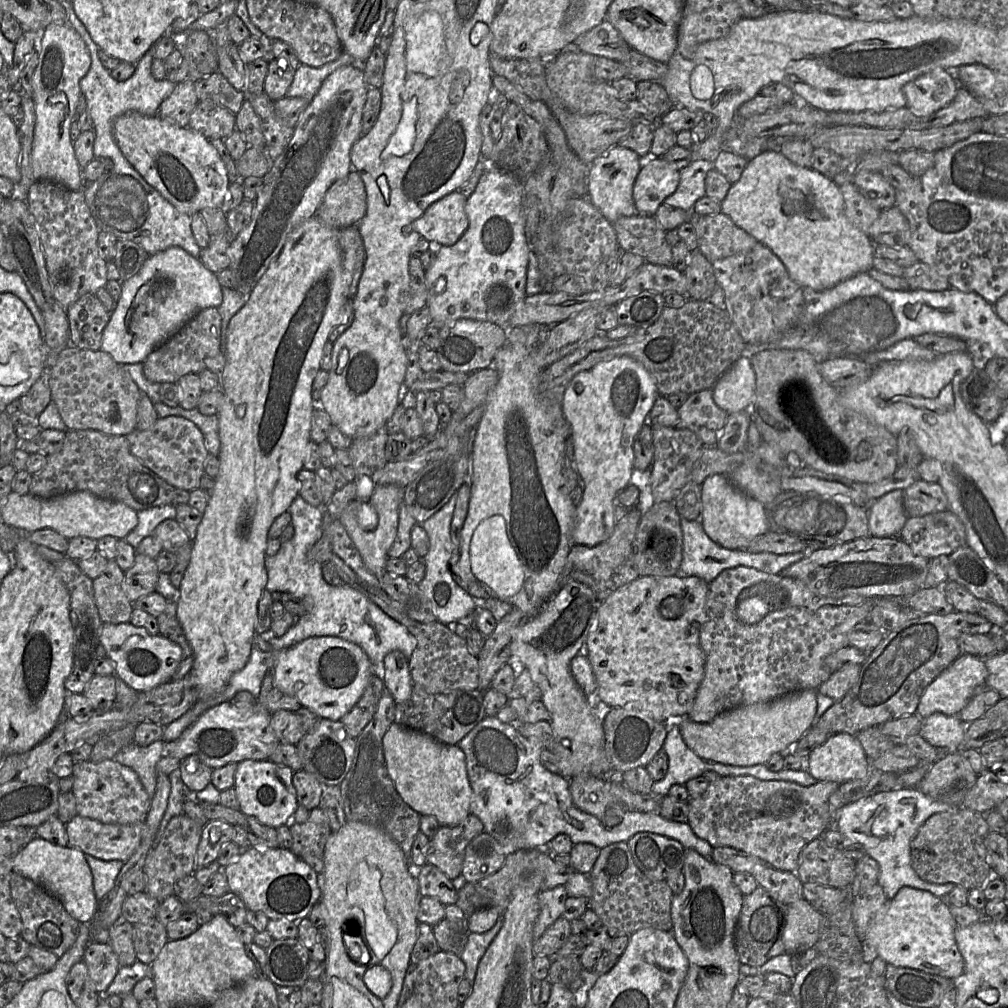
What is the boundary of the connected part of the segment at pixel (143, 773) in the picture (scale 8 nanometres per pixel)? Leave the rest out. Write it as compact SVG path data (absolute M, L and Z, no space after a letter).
M157 741L145 747L133 743L120 750L113 759L137 773L151 799L156 791L156 765L163 757L162 752L166 743Z

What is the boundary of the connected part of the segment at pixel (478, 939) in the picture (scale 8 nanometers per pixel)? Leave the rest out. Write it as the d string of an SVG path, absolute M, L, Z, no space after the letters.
M500 920L484 933L468 933L464 948L460 953L460 959L465 964L465 979L473 982L476 976L478 964L484 955L485 951L496 937L501 928Z

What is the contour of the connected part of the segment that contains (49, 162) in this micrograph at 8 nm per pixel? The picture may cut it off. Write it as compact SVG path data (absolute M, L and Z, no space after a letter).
M69 23L48 25L43 30L38 54L32 80L36 113L32 146L33 173L37 180L53 181L70 190L83 190L87 183L75 156L70 129L76 113L86 111L80 80L89 71L91 56L85 42Z

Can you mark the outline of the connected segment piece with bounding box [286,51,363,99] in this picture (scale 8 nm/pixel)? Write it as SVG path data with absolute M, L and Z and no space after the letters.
M345 51L336 60L320 67L300 65L295 70L294 78L286 97L311 99L318 92L323 81L337 68L345 65L359 66L363 70L363 63L357 61Z

